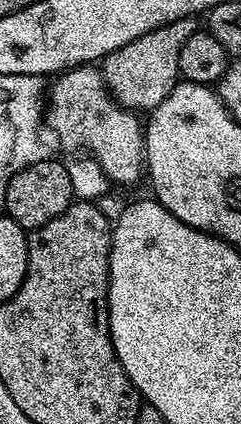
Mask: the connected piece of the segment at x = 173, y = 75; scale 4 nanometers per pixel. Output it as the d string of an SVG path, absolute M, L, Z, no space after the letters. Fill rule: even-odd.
M196 17L180 18L174 22L163 24L135 40L131 44L123 44L115 52L111 52L100 63L99 69L105 77L105 86L126 110L148 112L155 109L161 101L175 88L179 81L179 52L189 37L199 29Z

